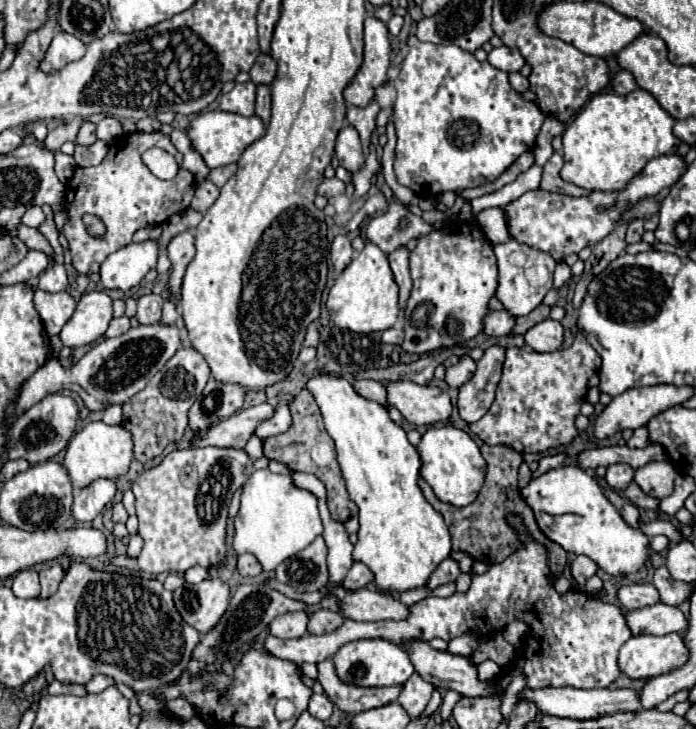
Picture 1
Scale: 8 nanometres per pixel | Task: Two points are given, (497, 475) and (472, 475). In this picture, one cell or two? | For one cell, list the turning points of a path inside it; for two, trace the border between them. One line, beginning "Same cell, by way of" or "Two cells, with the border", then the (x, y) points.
Two cells, with the border (420, 477), (432, 487), (438, 500), (457, 507), (469, 506), (478, 497), (484, 485), (487, 472), (486, 460), (484, 460), (480, 448)

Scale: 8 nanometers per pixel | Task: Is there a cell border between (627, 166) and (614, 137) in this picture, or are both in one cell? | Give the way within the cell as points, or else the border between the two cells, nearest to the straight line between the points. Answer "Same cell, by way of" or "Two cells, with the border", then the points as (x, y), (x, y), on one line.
Same cell, by way of (632, 146)

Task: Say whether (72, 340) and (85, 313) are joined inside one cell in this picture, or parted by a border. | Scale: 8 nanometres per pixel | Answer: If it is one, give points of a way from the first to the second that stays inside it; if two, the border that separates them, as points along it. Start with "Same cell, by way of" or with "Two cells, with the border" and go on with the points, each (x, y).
Same cell, by way of (77, 327)

